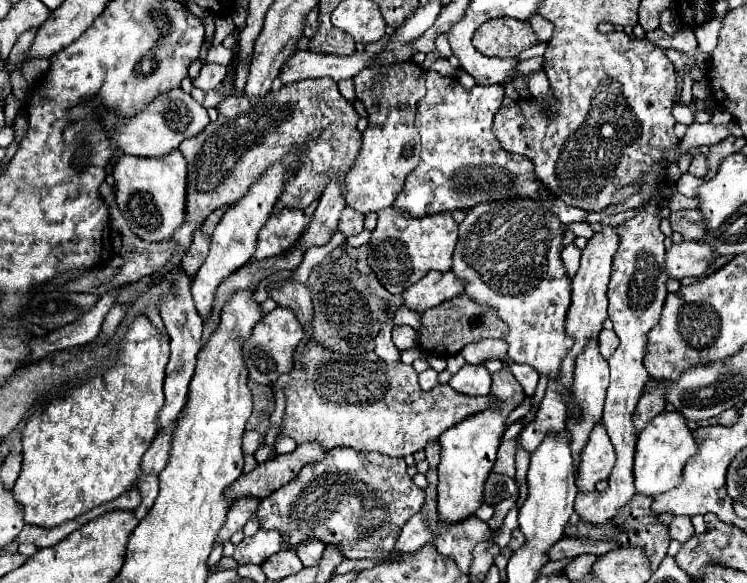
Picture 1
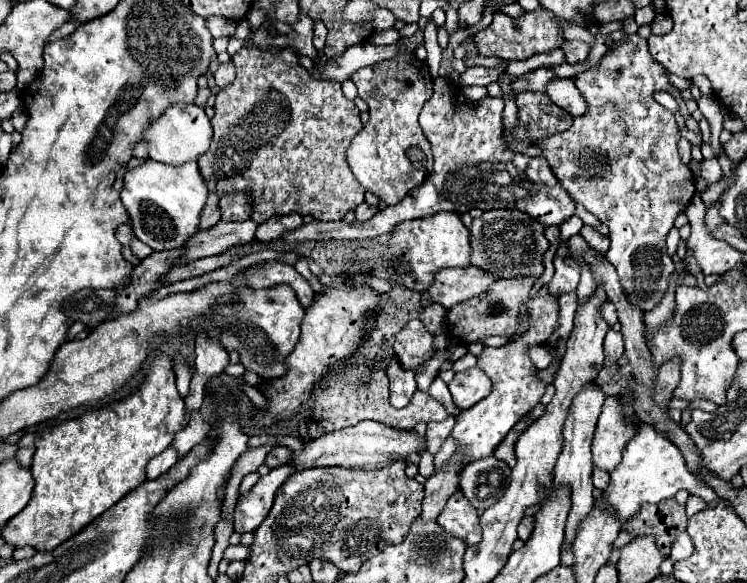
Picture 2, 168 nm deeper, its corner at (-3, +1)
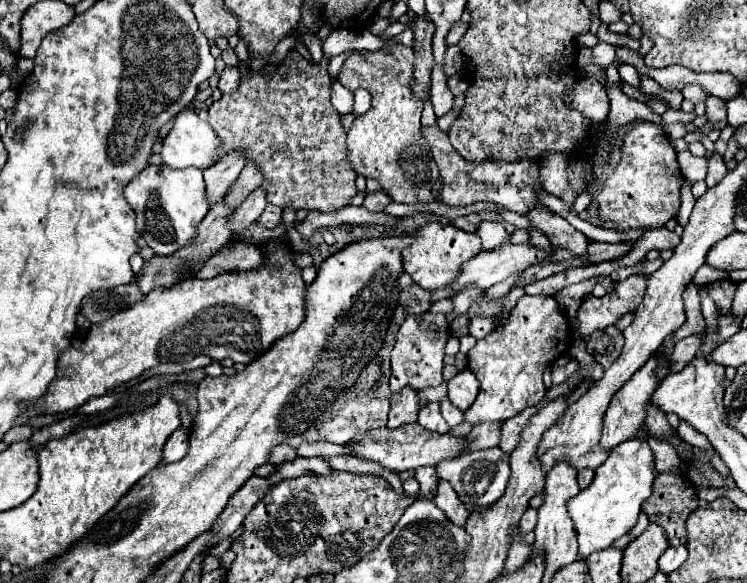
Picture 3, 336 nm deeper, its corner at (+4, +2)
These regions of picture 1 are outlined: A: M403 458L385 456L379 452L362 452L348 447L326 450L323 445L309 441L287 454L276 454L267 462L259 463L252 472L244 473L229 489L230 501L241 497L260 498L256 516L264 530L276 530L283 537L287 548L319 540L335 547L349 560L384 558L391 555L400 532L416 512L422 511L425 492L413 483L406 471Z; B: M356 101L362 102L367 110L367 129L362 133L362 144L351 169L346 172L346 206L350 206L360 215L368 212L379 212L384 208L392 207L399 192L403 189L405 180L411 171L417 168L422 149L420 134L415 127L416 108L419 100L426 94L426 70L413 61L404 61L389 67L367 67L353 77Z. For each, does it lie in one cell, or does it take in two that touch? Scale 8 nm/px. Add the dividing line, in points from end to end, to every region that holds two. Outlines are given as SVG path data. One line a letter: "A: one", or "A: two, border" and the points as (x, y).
A: two, border (328, 451), (321, 461), (309, 463), (292, 479), (267, 495), (262, 501)
B: one

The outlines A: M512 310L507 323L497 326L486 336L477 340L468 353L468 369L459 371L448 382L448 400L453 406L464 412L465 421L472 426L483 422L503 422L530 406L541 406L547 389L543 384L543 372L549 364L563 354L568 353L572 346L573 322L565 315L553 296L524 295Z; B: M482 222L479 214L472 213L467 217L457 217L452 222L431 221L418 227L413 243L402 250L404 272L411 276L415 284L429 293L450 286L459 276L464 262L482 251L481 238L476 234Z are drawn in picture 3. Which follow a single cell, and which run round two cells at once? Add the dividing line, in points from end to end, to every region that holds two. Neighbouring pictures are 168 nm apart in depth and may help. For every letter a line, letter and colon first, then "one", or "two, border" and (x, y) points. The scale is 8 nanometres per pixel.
A: two, border (468, 368), (476, 377), (479, 383), (479, 390), (472, 404), (464, 412)
B: two, border (451, 223), (460, 229), (475, 233)

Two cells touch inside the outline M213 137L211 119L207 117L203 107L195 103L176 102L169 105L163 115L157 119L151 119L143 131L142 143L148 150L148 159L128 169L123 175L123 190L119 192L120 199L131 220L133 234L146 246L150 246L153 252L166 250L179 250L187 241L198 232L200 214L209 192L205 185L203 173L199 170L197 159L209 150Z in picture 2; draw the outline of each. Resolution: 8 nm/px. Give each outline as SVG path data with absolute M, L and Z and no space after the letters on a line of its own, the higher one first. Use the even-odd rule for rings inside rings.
M176 102L169 105L162 116L151 119L146 124L141 141L147 147L148 159L178 166L190 161L197 162L198 157L209 150L212 137L211 119L207 117L203 107L198 107L194 102Z
M146 159L142 165L128 169L123 175L123 190L119 192L120 199L131 220L133 234L146 246L150 246L153 252L166 250L179 250L187 241L198 232L198 222L200 214L209 192L205 185L203 173L199 170L197 162L190 161L182 165L172 166L168 163L159 163L158 161Z

